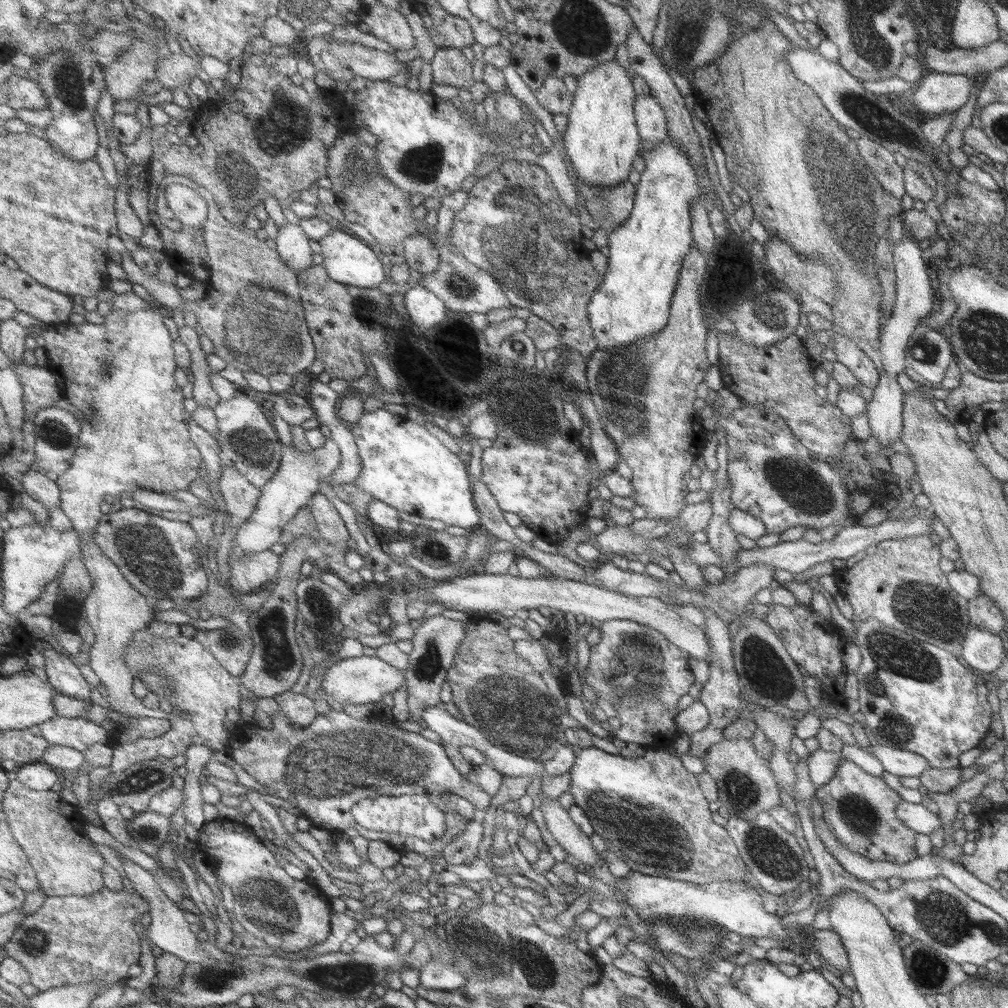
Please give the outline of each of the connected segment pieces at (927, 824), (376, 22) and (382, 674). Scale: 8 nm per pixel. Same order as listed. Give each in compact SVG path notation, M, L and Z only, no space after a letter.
M902 800L897 804L895 812L897 818L914 833L930 836L932 831L942 827L941 820L937 815L930 812L921 803L915 804Z
M383 3L368 9L363 21L368 24L372 34L388 41L396 50L410 50L416 47L416 36L412 26L400 10L388 8Z
M359 656L342 659L326 670L322 690L333 697L341 705L363 705L384 701L384 696L393 695L402 686L407 685L407 672L395 668L389 661L382 660L380 656Z

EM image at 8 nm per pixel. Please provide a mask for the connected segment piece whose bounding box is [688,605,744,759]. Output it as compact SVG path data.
M696 605L695 607L702 610L704 616L706 616L704 623L699 627L706 634L706 640L708 640L708 646L710 646L710 678L702 686L702 692L700 692L699 699L697 699L708 710L709 724L701 731L690 736L690 749L688 750L688 755L701 759L714 744L718 744L718 742L725 739L723 736L724 728L727 728L732 722L735 722L736 718L740 717L741 710L744 707L739 700L739 695L742 692L741 681L734 666L733 641L730 637L730 629L728 629L729 623L722 620L704 605Z

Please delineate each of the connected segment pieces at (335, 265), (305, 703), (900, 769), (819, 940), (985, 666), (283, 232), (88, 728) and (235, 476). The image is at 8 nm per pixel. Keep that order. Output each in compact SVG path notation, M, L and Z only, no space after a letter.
M333 230L321 241L322 256L324 257L323 265L327 269L329 276L341 284L356 286L360 288L378 288L382 282L388 282L388 274L384 268L384 262L380 260L380 256L374 252L374 248L370 248L367 242L346 234L342 230Z
M287 691L278 694L275 700L280 704L282 713L298 726L310 727L320 716L316 696L305 692L305 694L295 694Z
M876 743L872 745L873 754L882 763L886 772L894 776L920 776L928 767L929 763L922 757L912 752L902 751L896 748L887 748L885 745Z
M820 929L815 931L812 940L818 956L822 956L827 965L834 966L844 974L849 972L849 957L840 935L829 929Z
M970 626L960 658L977 671L994 674L1005 657L1004 640L1002 634Z
M286 224L279 230L276 239L277 249L289 265L301 274L314 267L312 238L304 231L301 224Z
M57 716L41 725L42 734L56 746L68 746L82 753L95 744L108 744L110 734L104 726L88 718L67 718Z
M223 466L223 480L219 484L222 495L235 527L241 527L254 514L262 489L257 488L242 472L236 468Z

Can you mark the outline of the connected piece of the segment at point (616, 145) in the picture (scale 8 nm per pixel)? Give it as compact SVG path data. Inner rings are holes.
M615 58L613 61L596 65L575 80L576 92L573 94L572 106L567 114L568 123L562 138L566 158L572 162L579 180L588 187L605 189L620 185L628 180L630 168L633 166L634 157L639 153L642 141L635 123L634 100L637 94L634 92L632 76Z

